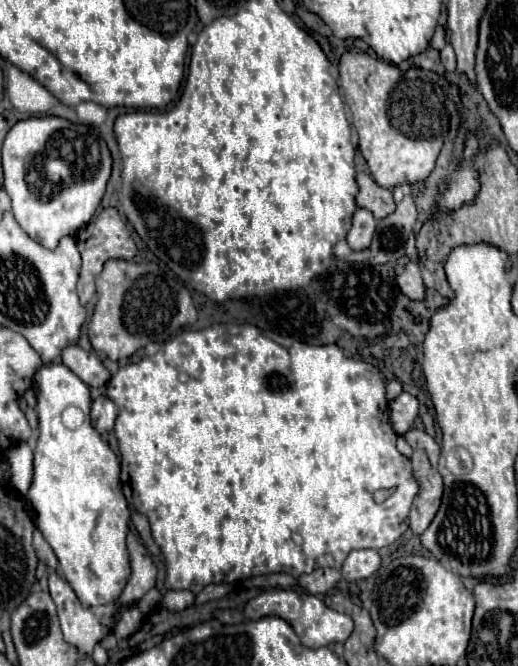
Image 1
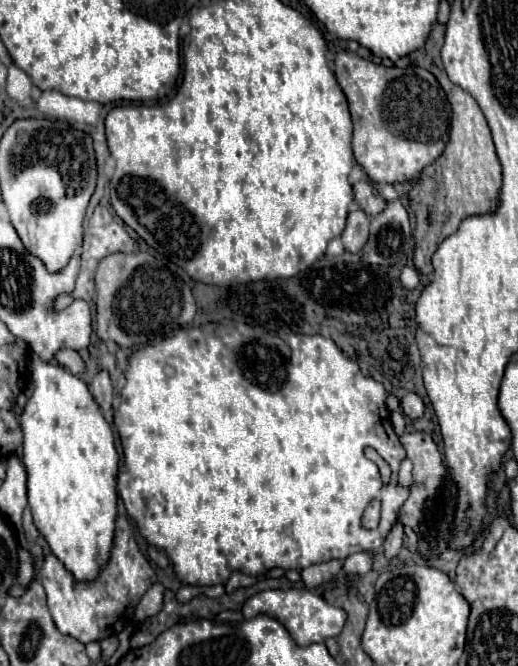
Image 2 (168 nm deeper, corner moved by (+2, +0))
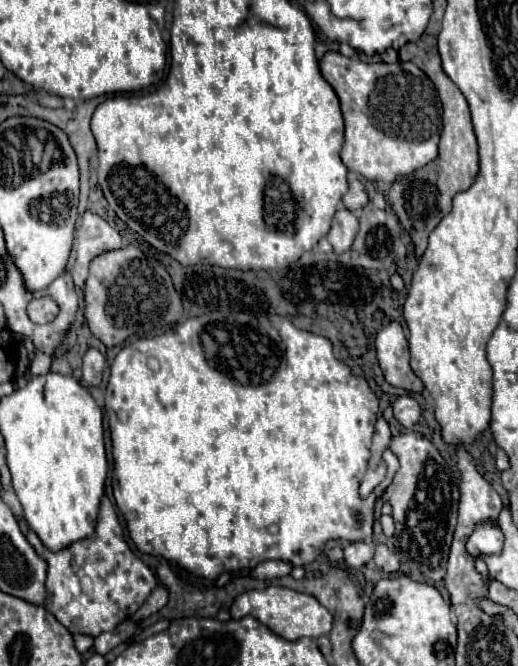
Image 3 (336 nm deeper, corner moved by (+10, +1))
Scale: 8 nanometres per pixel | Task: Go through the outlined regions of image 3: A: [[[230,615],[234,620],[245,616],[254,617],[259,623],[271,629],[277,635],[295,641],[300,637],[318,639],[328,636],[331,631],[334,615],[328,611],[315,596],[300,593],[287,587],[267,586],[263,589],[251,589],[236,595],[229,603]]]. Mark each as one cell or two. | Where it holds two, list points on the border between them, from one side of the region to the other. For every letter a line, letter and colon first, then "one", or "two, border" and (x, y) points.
A: one

